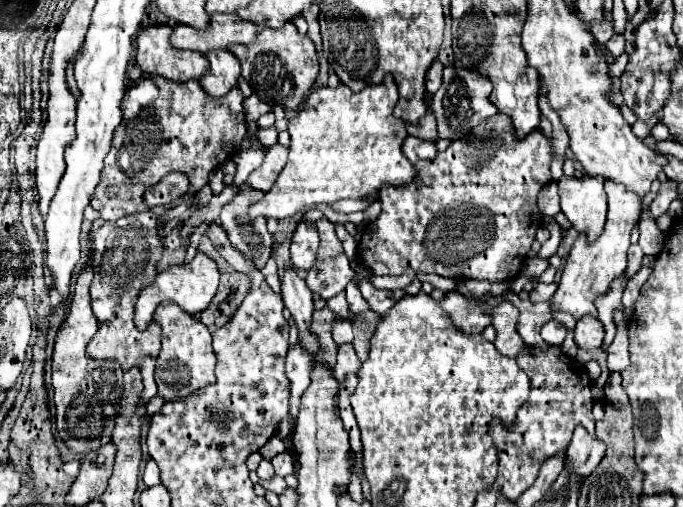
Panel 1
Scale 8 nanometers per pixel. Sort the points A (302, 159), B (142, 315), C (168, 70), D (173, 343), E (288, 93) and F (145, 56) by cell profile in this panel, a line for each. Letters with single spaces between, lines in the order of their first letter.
A
B
C F
D
E

